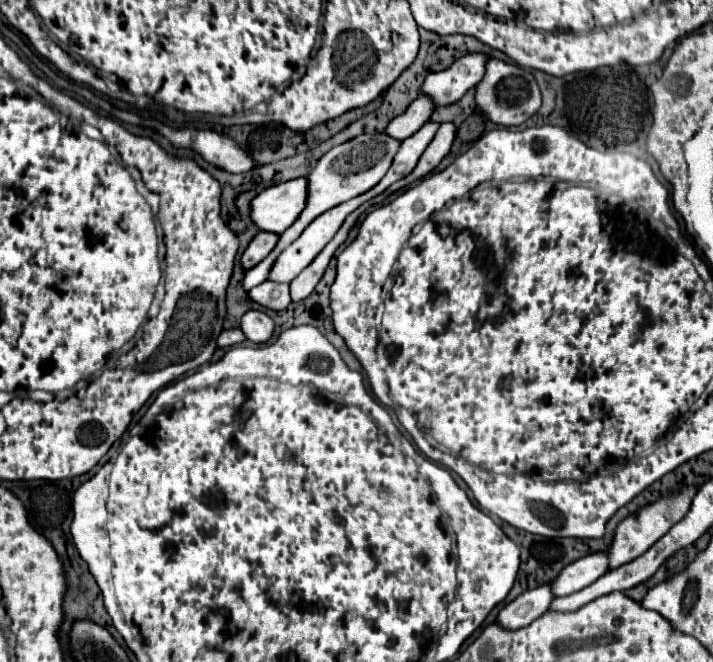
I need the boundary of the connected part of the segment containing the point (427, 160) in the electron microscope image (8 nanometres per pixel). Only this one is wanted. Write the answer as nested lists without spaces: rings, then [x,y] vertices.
[[[442,123],[442,125],[438,127],[438,131],[436,131],[432,143],[430,143],[430,145],[426,147],[426,151],[422,153],[422,157],[420,157],[416,169],[414,169],[408,177],[404,177],[404,179],[392,183],[392,185],[382,193],[382,197],[388,197],[390,193],[394,193],[394,191],[398,191],[398,189],[402,189],[402,187],[408,187],[410,183],[414,183],[414,181],[422,179],[424,175],[428,175],[428,173],[448,155],[450,147],[452,147],[452,143],[454,143],[454,137],[456,137],[456,127],[454,127],[452,123]]]

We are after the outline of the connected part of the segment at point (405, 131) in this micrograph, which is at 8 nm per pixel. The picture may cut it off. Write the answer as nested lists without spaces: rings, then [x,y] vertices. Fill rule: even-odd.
[[[418,97],[418,99],[414,99],[414,101],[408,105],[408,109],[406,109],[400,117],[394,117],[394,119],[386,125],[384,133],[386,133],[388,137],[396,139],[396,141],[404,141],[406,137],[414,135],[414,133],[428,121],[428,117],[430,117],[432,111],[434,111],[432,101],[426,101],[426,99],[428,99],[428,97]]]

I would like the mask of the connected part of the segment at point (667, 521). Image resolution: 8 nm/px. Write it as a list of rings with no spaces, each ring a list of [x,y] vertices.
[[[684,487],[680,493],[672,493],[672,495],[666,495],[664,499],[644,507],[640,513],[634,513],[634,515],[628,515],[618,527],[616,527],[616,533],[614,533],[614,539],[612,539],[612,545],[608,547],[608,569],[616,569],[620,565],[626,565],[630,561],[634,561],[636,557],[640,557],[644,551],[650,549],[650,545],[660,539],[662,535],[668,533],[668,529],[678,523],[690,509],[690,503],[692,503],[692,497],[696,493],[696,487]]]

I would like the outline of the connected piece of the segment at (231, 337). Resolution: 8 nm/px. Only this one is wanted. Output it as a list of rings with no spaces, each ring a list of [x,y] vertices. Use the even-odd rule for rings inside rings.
[[[226,329],[224,333],[218,335],[216,345],[218,347],[232,347],[232,345],[238,345],[242,341],[246,341],[246,337],[244,337],[244,333],[240,333],[240,329]]]

